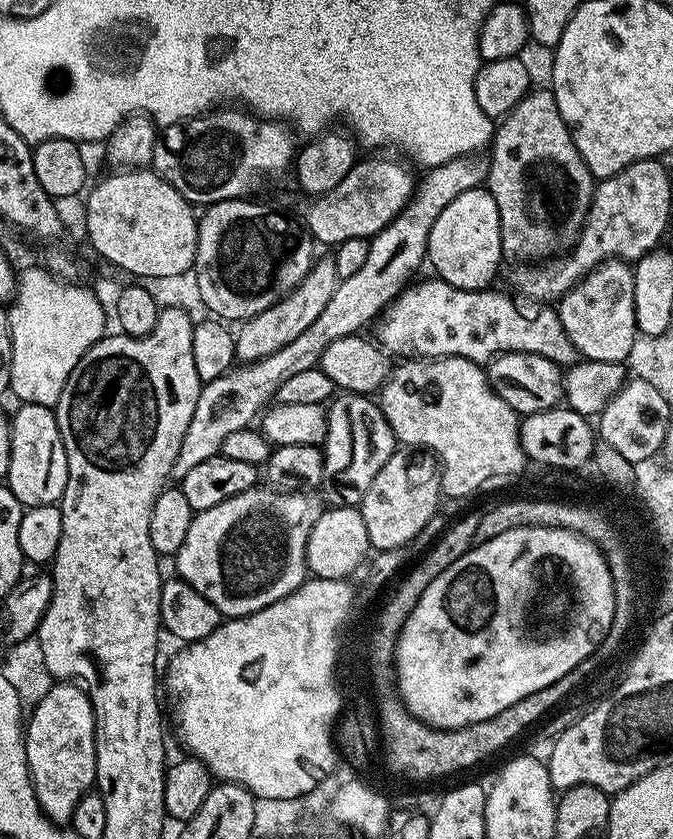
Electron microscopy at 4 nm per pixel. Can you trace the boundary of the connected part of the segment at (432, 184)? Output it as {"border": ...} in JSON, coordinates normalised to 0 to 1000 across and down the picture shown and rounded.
{"border":[[[707,184],[682,186],[634,201],[629,206],[630,211],[623,211],[612,237],[588,256],[585,265],[575,267],[565,278],[548,285],[548,306],[544,308],[542,316],[525,330],[504,335],[487,364],[461,390],[422,415],[379,431],[355,435],[299,461],[288,495],[254,558],[253,570],[257,573],[272,572],[296,551],[325,542],[333,524],[346,515],[370,509],[379,502],[377,496],[383,496],[388,487],[403,480],[426,449],[471,437],[492,408],[533,397],[538,389],[547,384],[550,386],[566,375],[571,367],[599,347],[618,319],[629,316],[634,306],[639,274],[645,274],[651,255],[657,255],[657,250],[663,250],[663,246],[669,246],[669,241],[675,241],[681,231],[692,231],[692,226],[715,223],[724,216],[725,191],[712,191],[713,188]]]}

